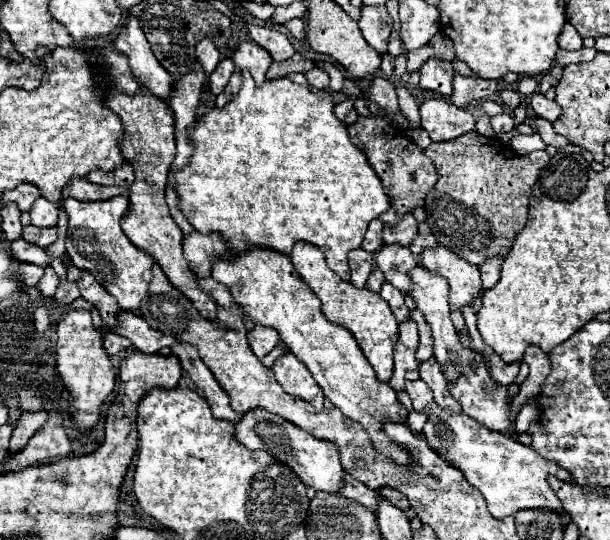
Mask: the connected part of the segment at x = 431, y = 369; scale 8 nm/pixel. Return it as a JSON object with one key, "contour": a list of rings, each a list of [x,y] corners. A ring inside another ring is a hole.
{"contour":[[[430,358],[424,364],[420,364],[420,378],[428,384],[428,388],[434,394],[436,404],[440,404],[440,408],[444,408],[444,412],[462,412],[460,404],[448,392],[446,378],[444,378],[444,374],[440,370],[440,364],[434,358]]]}

